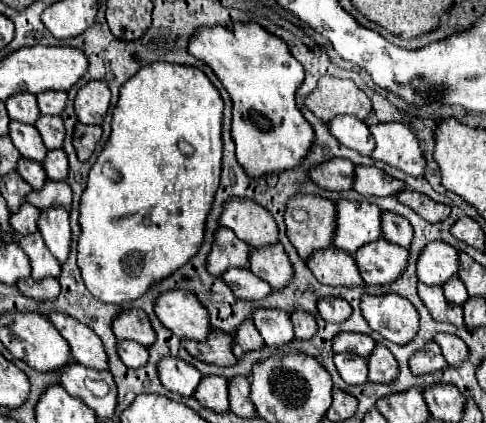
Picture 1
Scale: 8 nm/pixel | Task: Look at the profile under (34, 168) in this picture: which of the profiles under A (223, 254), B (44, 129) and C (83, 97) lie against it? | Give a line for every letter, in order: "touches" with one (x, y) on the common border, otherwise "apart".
A: apart
B: apart
C: apart

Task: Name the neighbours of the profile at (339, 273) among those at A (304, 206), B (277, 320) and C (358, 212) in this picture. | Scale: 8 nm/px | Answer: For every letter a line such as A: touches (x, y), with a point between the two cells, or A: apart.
A: touches (318, 250)
B: apart
C: touches (343, 251)

